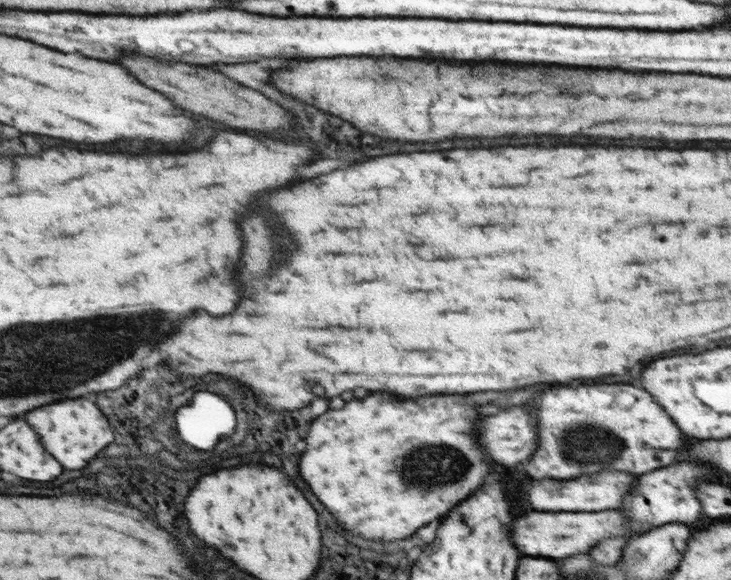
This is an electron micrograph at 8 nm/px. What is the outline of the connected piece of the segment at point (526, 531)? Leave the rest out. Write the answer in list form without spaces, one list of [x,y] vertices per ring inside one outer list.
[[[603,510],[603,512],[589,512],[589,514],[587,512],[545,512],[545,514],[543,512],[529,512],[529,518],[527,518],[527,514],[517,516],[511,532],[513,530],[515,530],[515,544],[517,544],[517,550],[521,554],[545,556],[545,558],[567,558],[567,556],[573,556],[573,554],[587,552],[587,548],[595,546],[595,542],[627,534],[629,526],[627,526],[625,516],[617,510]]]

